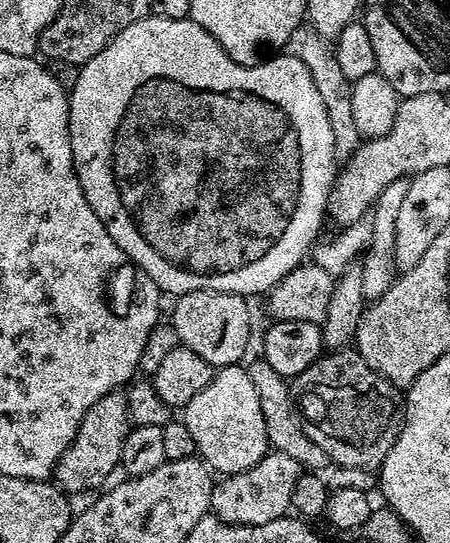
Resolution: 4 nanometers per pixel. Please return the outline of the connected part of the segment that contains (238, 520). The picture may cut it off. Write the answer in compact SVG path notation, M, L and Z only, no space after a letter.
M285 452L267 453L255 466L239 474L225 475L215 485L212 510L233 526L255 526L283 517L291 509L291 498L300 475L300 463Z

